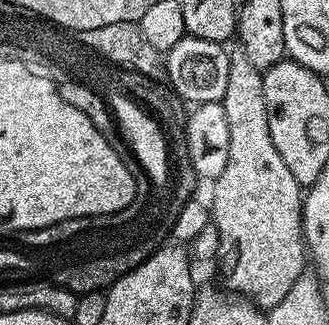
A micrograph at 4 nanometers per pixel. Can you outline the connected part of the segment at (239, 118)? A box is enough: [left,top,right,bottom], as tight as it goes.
[211,43,307,309]

